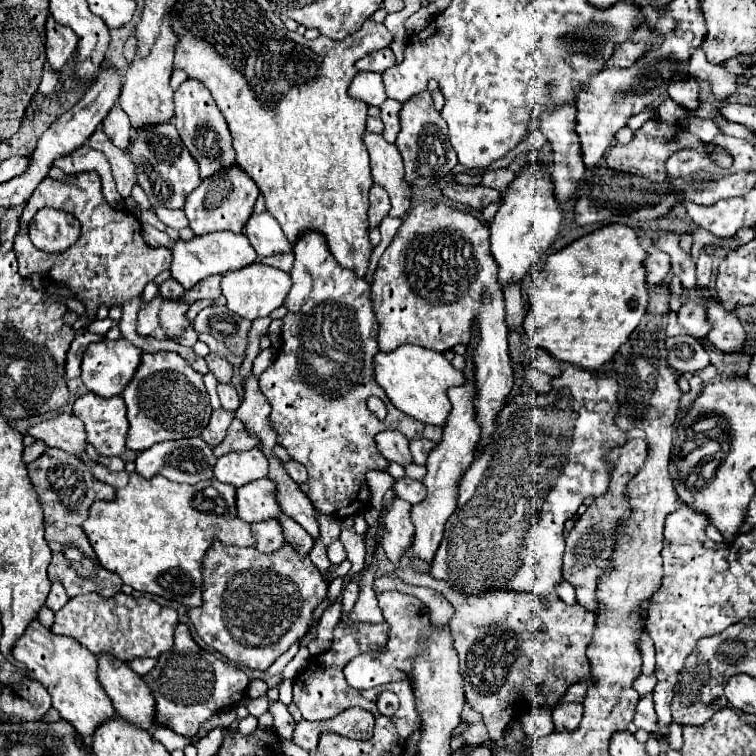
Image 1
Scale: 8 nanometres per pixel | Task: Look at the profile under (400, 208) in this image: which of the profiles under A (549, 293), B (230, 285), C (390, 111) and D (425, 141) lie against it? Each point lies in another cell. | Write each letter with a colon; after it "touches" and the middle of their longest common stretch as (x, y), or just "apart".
A: apart
B: apart
C: touches (386, 140)
D: touches (403, 164)

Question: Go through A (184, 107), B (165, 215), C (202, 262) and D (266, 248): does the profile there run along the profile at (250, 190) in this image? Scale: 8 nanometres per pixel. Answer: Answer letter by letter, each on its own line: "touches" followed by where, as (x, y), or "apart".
A: touches (218, 170)
B: touches (186, 217)
C: touches (220, 230)
D: touches (246, 221)

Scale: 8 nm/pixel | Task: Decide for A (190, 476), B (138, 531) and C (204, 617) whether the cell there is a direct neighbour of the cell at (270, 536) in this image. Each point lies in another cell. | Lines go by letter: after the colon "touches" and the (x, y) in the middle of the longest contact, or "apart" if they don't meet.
A: apart
B: touches (253, 535)
C: touches (268, 553)

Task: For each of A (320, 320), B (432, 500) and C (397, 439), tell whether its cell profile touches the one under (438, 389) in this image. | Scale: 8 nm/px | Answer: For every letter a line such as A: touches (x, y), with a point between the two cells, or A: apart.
A: touches (388, 397)
B: touches (450, 400)
C: apart

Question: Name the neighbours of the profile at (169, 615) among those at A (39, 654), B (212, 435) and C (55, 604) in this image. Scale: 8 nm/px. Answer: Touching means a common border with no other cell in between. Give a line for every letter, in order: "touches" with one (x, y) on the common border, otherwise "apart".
A: touches (75, 640)
B: apart
C: touches (61, 607)

